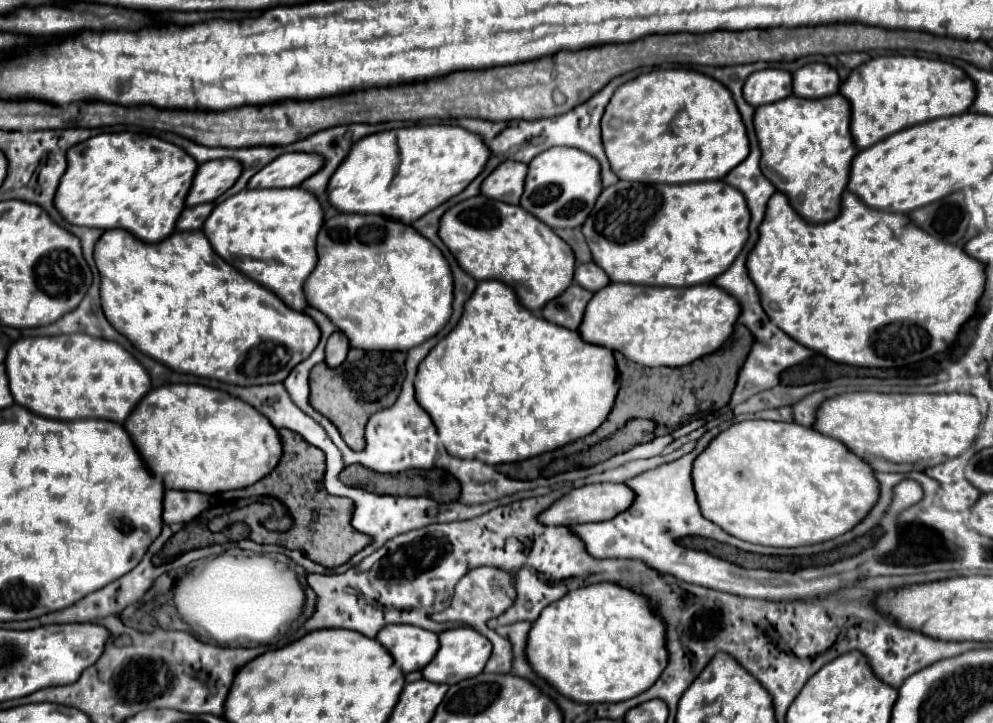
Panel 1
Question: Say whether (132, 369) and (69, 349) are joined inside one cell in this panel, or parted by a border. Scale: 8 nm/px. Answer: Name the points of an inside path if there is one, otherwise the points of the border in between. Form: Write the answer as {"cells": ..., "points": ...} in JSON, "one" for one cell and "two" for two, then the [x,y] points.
{"cells":"one","points":[[118,364],[102,354],[72,355]]}

